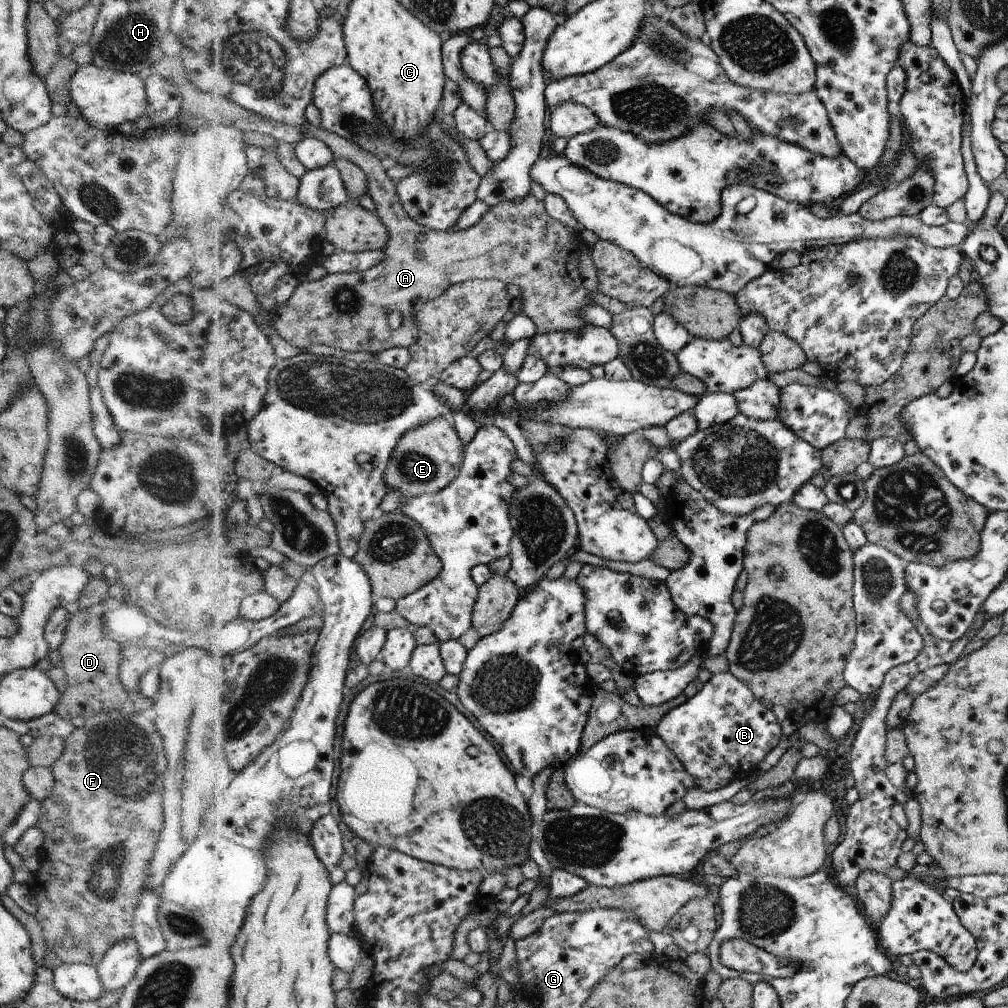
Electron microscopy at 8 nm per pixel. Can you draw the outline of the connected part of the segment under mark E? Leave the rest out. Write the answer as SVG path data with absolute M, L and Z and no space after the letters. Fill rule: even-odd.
M436 418L408 432L403 440L400 440L387 470L387 485L391 490L398 490L408 496L440 494L460 476L464 451L464 444L454 423L448 418Z

